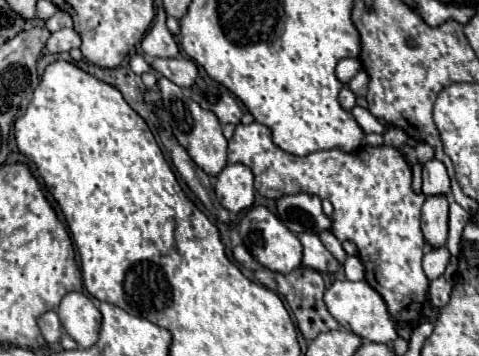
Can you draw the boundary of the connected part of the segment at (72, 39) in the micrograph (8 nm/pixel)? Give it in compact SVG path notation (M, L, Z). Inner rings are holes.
M59 29L59 31L51 33L51 37L47 39L47 49L51 53L71 51L73 47L81 47L81 37L75 29Z

